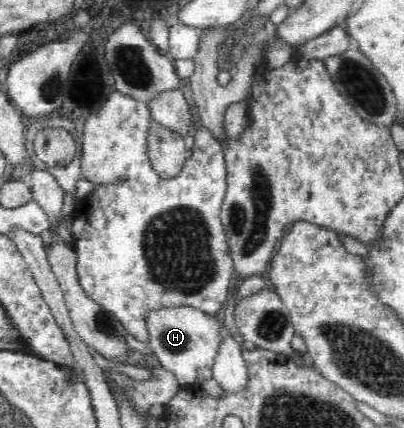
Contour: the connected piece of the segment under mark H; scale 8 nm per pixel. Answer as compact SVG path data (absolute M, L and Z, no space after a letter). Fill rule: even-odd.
M162 307L144 315L148 324L149 346L158 357L161 366L176 375L180 385L194 384L200 367L211 367L223 338L220 318L193 307Z

